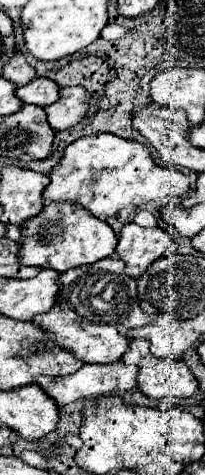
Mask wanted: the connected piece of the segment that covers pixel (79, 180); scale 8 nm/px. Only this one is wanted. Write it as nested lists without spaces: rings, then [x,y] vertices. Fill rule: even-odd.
[[[97,133],[81,137],[65,147],[65,153],[61,161],[51,169],[49,173],[51,183],[43,191],[43,199],[47,203],[51,201],[71,201],[77,205],[83,205],[91,215],[99,219],[115,217],[125,207],[139,207],[143,203],[163,199],[163,197],[185,197],[189,191],[189,179],[181,171],[173,167],[159,167],[153,163],[149,149],[137,141],[127,141],[123,137],[111,135],[111,133]]]

